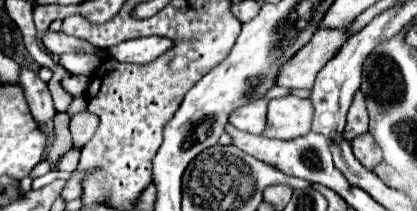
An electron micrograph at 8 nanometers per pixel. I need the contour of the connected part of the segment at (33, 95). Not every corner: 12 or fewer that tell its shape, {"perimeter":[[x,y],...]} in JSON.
{"perimeter":[[26,66],[18,84],[40,124],[56,114],[48,84]]}

